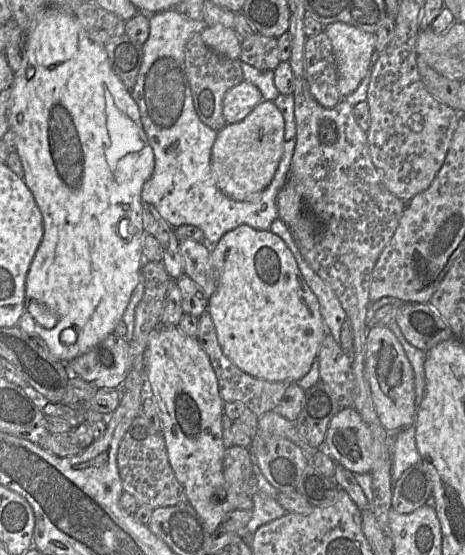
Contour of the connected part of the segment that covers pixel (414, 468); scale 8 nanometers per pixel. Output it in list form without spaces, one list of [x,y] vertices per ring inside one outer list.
[[[420,460],[407,468],[392,487],[391,509],[410,514],[426,504],[432,495],[432,484],[424,463]]]

